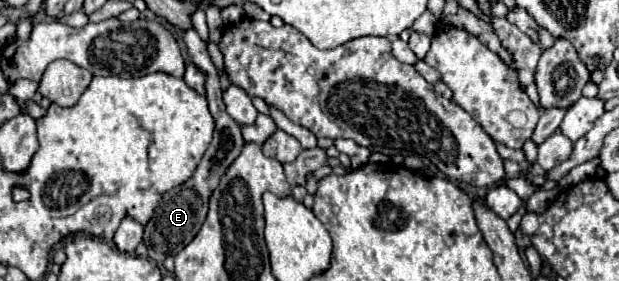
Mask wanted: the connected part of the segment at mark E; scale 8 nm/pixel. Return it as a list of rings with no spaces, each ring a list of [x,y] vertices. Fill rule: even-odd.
[[[194,29],[184,33],[184,43],[188,47],[188,55],[190,59],[206,73],[206,97],[208,97],[208,105],[210,105],[210,113],[216,121],[216,129],[214,129],[214,137],[212,143],[208,145],[202,161],[198,163],[194,175],[180,187],[164,193],[162,201],[156,207],[154,217],[148,221],[146,231],[144,231],[144,243],[148,247],[148,257],[156,263],[162,263],[168,255],[178,255],[200,231],[204,219],[206,219],[206,211],[208,211],[208,201],[212,191],[220,185],[220,179],[226,175],[228,167],[238,159],[242,147],[244,147],[244,139],[242,139],[242,131],[240,125],[236,125],[236,121],[232,121],[232,117],[228,117],[224,101],[222,101],[222,87],[220,87],[220,75],[218,69],[214,67],[208,51],[206,51],[206,43],[198,37],[198,33]]]

